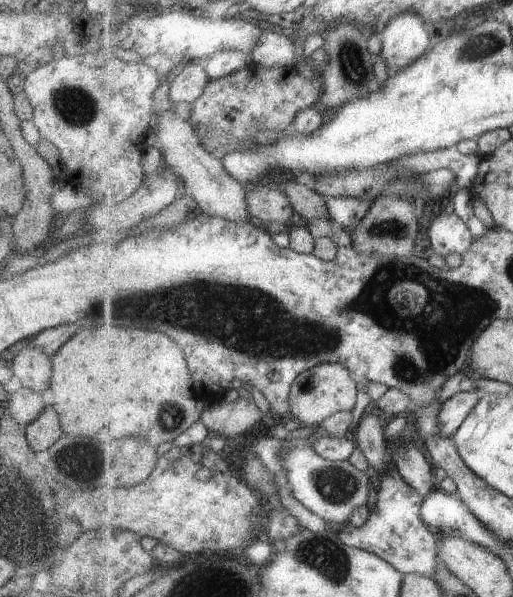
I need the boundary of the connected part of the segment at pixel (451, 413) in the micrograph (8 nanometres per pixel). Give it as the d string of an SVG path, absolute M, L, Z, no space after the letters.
M460 392L443 403L443 408L437 416L439 422L439 436L449 438L461 426L463 420L473 412L473 408L485 392Z

